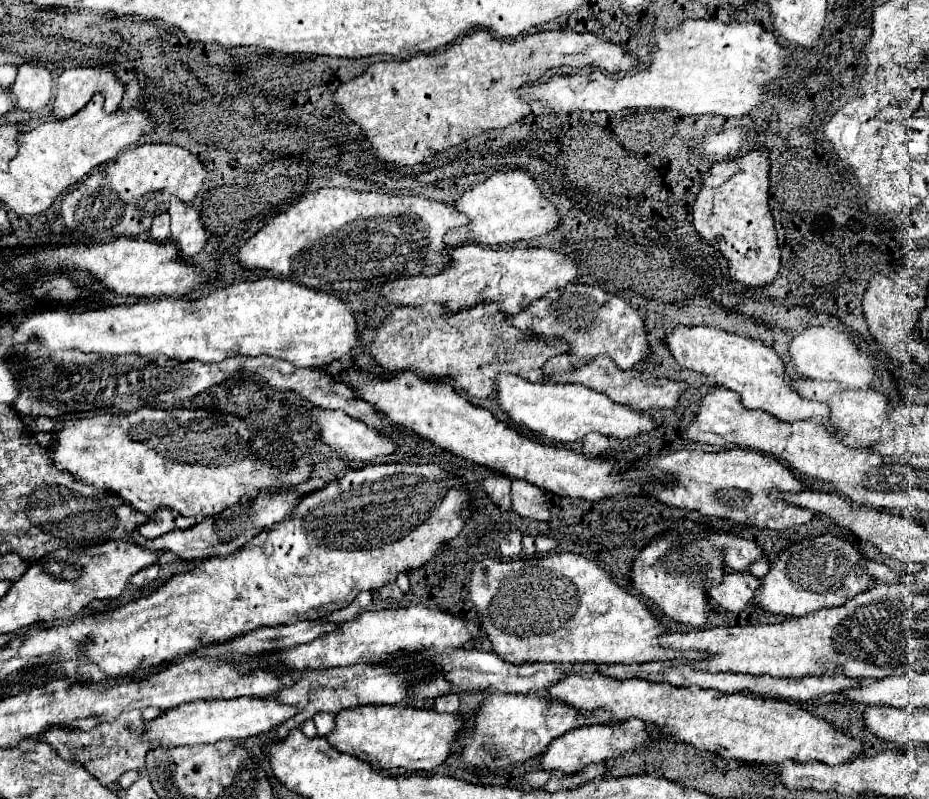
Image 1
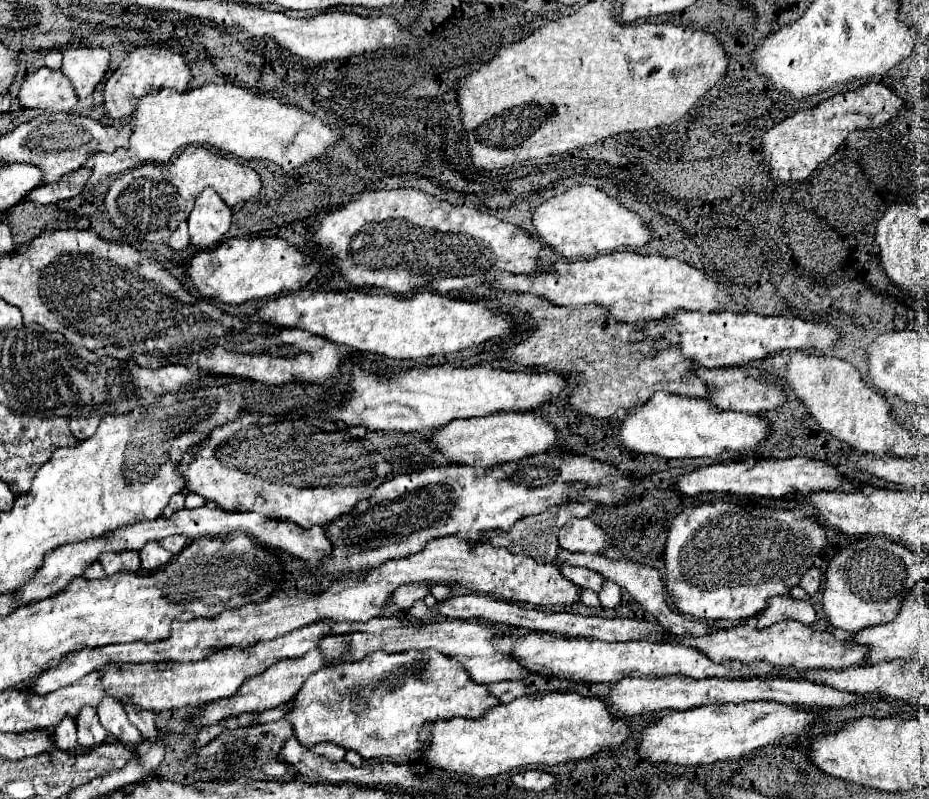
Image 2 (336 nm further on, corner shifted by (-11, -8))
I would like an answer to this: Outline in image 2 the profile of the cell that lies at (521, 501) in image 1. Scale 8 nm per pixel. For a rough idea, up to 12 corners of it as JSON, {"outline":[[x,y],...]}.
{"outline":[[589,517],[569,519],[559,545],[571,553],[603,553],[615,541]]}

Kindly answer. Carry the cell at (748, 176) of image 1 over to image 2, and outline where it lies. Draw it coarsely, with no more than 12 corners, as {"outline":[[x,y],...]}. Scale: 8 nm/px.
{"outline":[[887,85],[833,95],[763,135],[771,177],[807,179],[857,129],[887,125]]}

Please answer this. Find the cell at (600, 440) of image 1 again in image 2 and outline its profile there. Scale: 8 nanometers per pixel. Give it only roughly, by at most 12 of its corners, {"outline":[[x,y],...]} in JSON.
{"outline":[[591,501],[551,507],[523,517],[509,531],[479,539],[511,553],[555,563],[557,531],[587,517]]}

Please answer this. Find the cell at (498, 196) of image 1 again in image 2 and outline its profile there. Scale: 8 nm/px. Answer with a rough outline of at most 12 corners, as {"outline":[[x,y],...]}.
{"outline":[[591,185],[539,205],[539,239],[565,259],[641,247],[635,211]]}

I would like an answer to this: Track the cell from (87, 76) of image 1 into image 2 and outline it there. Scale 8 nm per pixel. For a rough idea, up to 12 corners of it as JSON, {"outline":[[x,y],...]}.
{"outline":[[137,47],[107,79],[109,117],[135,111],[131,97],[187,91],[181,53]]}

